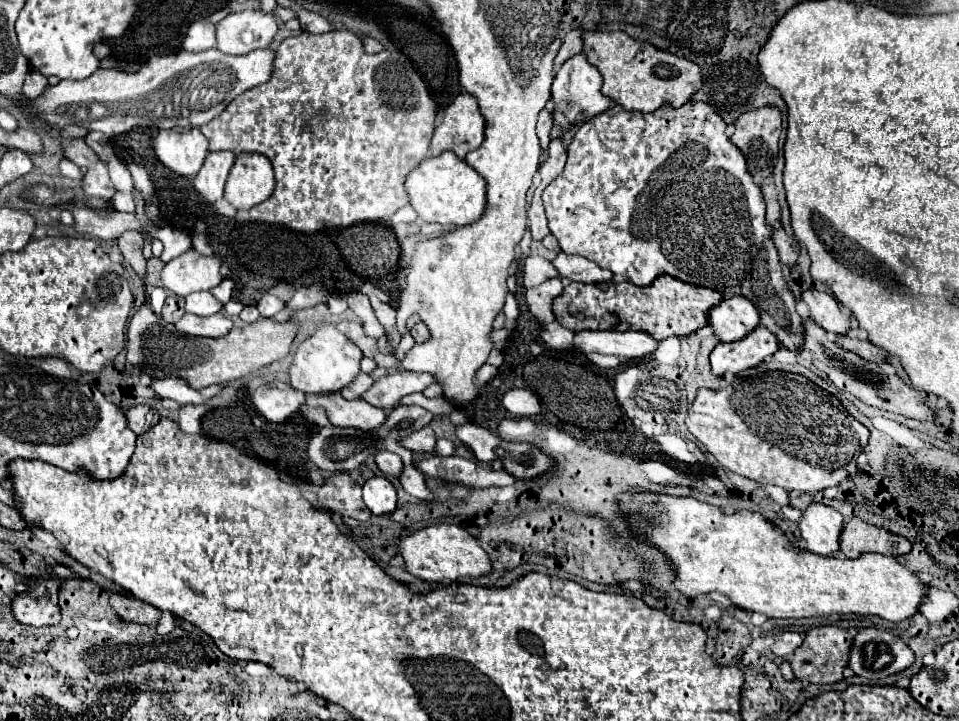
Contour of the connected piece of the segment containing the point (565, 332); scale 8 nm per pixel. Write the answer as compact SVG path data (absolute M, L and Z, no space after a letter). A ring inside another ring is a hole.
M554 321L550 325L544 325L540 337L554 351L568 351L568 349L572 349L574 333L570 329L566 329L566 327L562 327L558 321Z

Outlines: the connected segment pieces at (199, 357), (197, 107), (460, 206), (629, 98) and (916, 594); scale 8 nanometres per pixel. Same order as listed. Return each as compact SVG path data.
M148 305L140 307L140 311L132 317L130 327L128 327L128 355L126 355L126 371L130 371L134 367L134 363L138 363L142 367L144 373L156 377L156 379L164 379L168 375L168 367L170 367L170 377L182 377L186 379L194 389L202 389L214 383L232 383L240 377L246 377L254 371L260 371L262 367L284 359L290 353L290 345L294 341L298 333L298 323L296 321L284 321L278 323L274 319L258 319L252 325L246 325L242 329L234 327L226 337L218 337L218 339L206 339L206 337L190 337L190 335L182 335L176 331L174 325L166 323L162 317L156 317Z
M218 49L208 51L178 51L172 55L154 55L150 57L138 73L114 71L114 69L98 69L94 75L82 81L60 81L54 87L48 87L44 97L30 101L36 115L42 115L46 123L54 123L56 127L66 127L70 123L86 125L92 131L102 131L108 137L116 137L122 133L130 133L136 127L142 129L172 129L172 127L202 127L216 115L220 115L230 101L234 101L242 91L258 87L272 77L274 71L274 49L256 49L246 55L226 55Z
M442 153L438 157L424 159L406 179L406 191L410 205L420 219L440 225L468 225L476 223L486 209L486 179L478 175L464 159L454 153Z
M584 31L582 45L600 45L600 73L604 79L604 95L610 95L614 103L636 109L636 111L656 111L662 105L682 107L692 99L692 95L702 87L702 69L672 53L660 51L650 43L640 43L626 33L602 33Z
M624 493L620 499L620 507L624 513L628 513L632 529L670 557L678 571L674 585L688 597L720 591L728 595L734 605L774 619L802 619L818 615L876 615L890 623L900 623L920 609L928 591L928 585L922 583L916 573L908 571L904 565L888 555L866 553L858 559L830 559L818 557L810 551L794 549L784 533L776 525L766 521L760 513L738 511L734 515L728 515L718 507L696 501L692 497L680 499L652 493Z

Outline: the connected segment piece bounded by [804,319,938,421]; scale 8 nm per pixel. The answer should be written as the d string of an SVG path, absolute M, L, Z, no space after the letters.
M806 319L806 347L804 351L812 353L812 363L824 371L828 375L828 379L842 391L852 393L854 397L858 397L860 401L864 401L866 405L884 409L884 411L892 411L916 421L934 421L936 419L936 411L930 409L926 405L926 399L918 395L916 389L912 389L910 385L906 385L898 375L896 369L890 363L870 363L862 357L858 357L856 353L850 351L842 351L840 347L834 345L834 341L830 339L830 335L826 331L822 331L822 327L814 325L812 319Z

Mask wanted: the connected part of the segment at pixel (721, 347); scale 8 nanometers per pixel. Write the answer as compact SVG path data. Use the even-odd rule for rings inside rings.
M758 327L754 335L746 335L738 343L718 343L710 353L712 373L724 377L726 373L740 373L748 367L758 367L766 357L778 351L778 341L774 333L766 327Z

